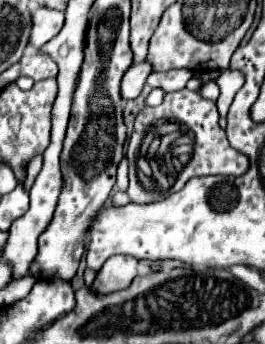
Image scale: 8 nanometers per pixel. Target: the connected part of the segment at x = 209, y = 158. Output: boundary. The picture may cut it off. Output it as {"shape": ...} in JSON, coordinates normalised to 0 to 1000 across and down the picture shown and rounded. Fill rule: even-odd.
{"shape":[[[679,259],[679,265],[657,265],[657,270],[626,270],[619,276],[619,294],[596,305],[596,311],[543,311],[513,352],[506,352],[506,381],[498,381],[498,398],[491,398],[491,416],[483,416],[483,433],[475,433],[475,462],[483,462],[483,509],[491,509],[491,544],[483,544],[483,573],[498,590],[574,590],[574,584],[604,584],[664,555],[679,555],[725,515],[770,515],[770,509],[913,509],[928,503],[936,491],[936,456],[898,445],[891,433],[868,427],[860,404],[853,404],[853,387],[830,375],[823,363],[823,317],[815,317],[815,299],[808,294],[777,294],[747,265],[717,265],[717,259]],[[596,346],[657,346],[657,352],[679,352],[694,358],[717,381],[732,381],[732,445],[725,445],[725,462],[709,468],[709,480],[687,491],[687,503],[672,509],[664,532],[619,555],[619,561],[574,561],[574,555],[551,555],[536,544],[536,532],[521,526],[521,509],[513,509],[513,445],[521,445],[521,427],[528,427],[528,410],[543,398],[543,381],[558,363],[574,363],[581,352]]]}

